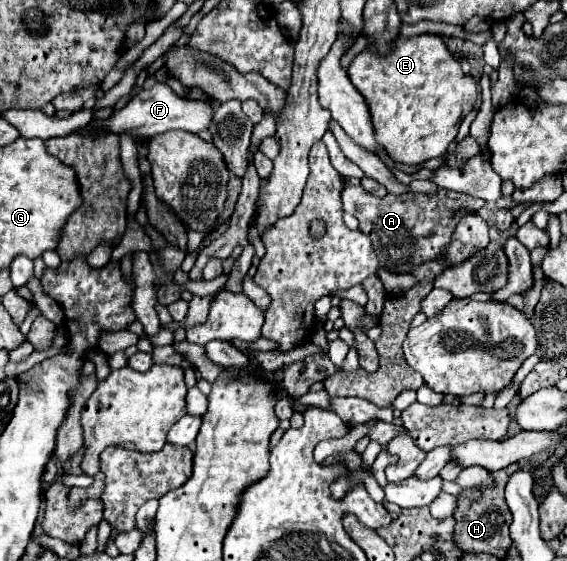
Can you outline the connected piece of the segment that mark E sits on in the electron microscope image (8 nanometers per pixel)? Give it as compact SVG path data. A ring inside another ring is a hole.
M430 33L414 37L398 35L398 39L394 39L394 43L390 45L388 53L380 53L374 47L366 47L350 63L348 77L352 85L364 95L370 107L372 123L376 129L376 141L382 143L382 147L388 151L388 155L394 161L406 165L416 165L426 159L444 155L448 145L456 139L462 119L474 109L478 97L476 79L460 69L460 65L454 61L452 53L448 51L444 39L440 35L430 35Z

